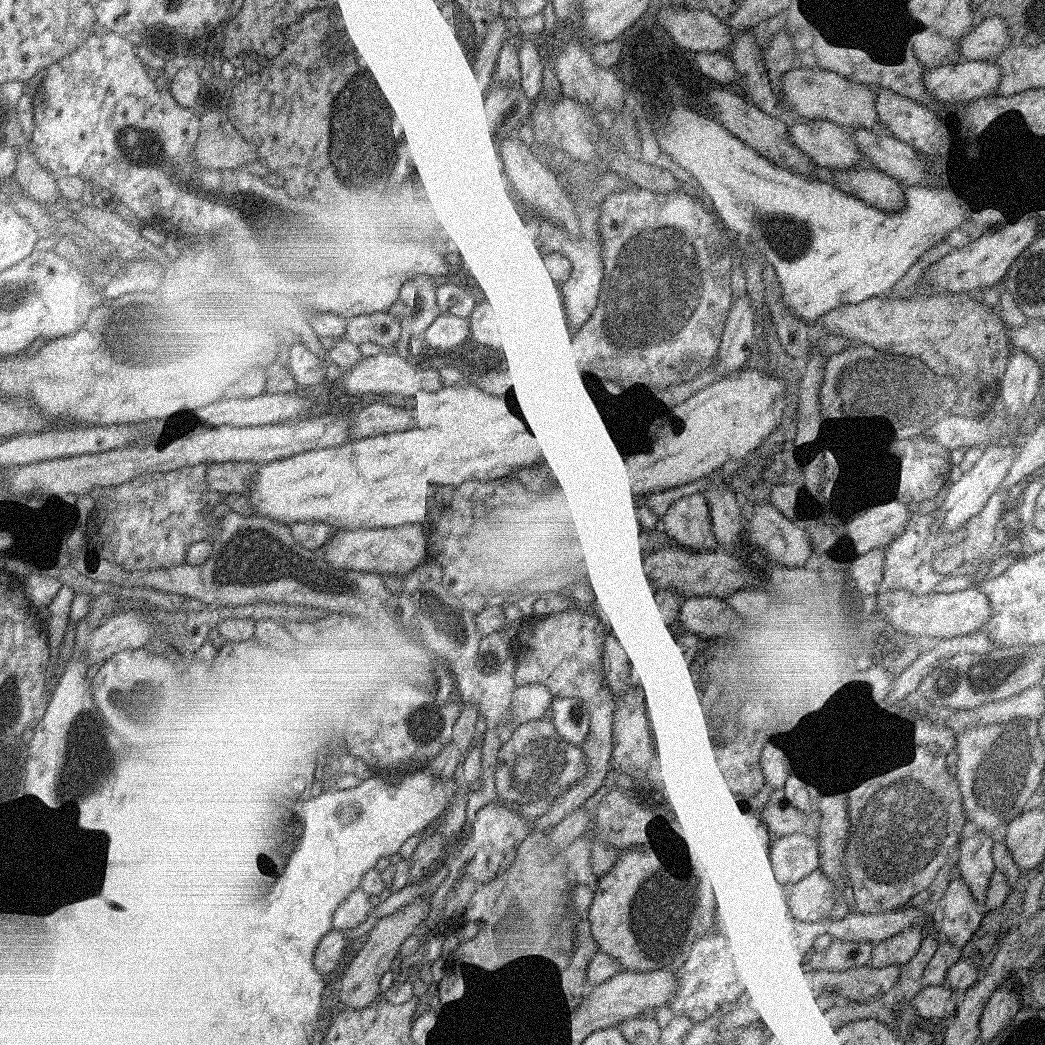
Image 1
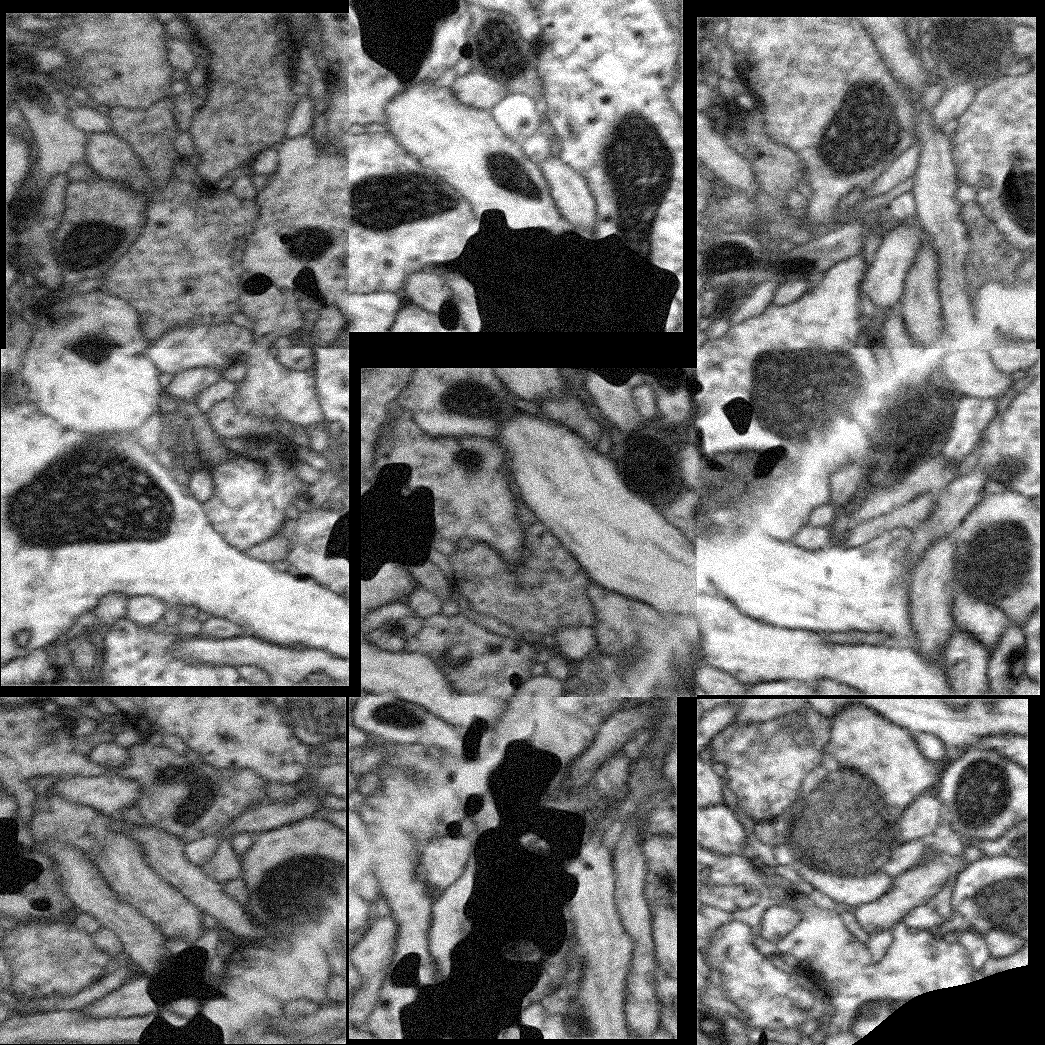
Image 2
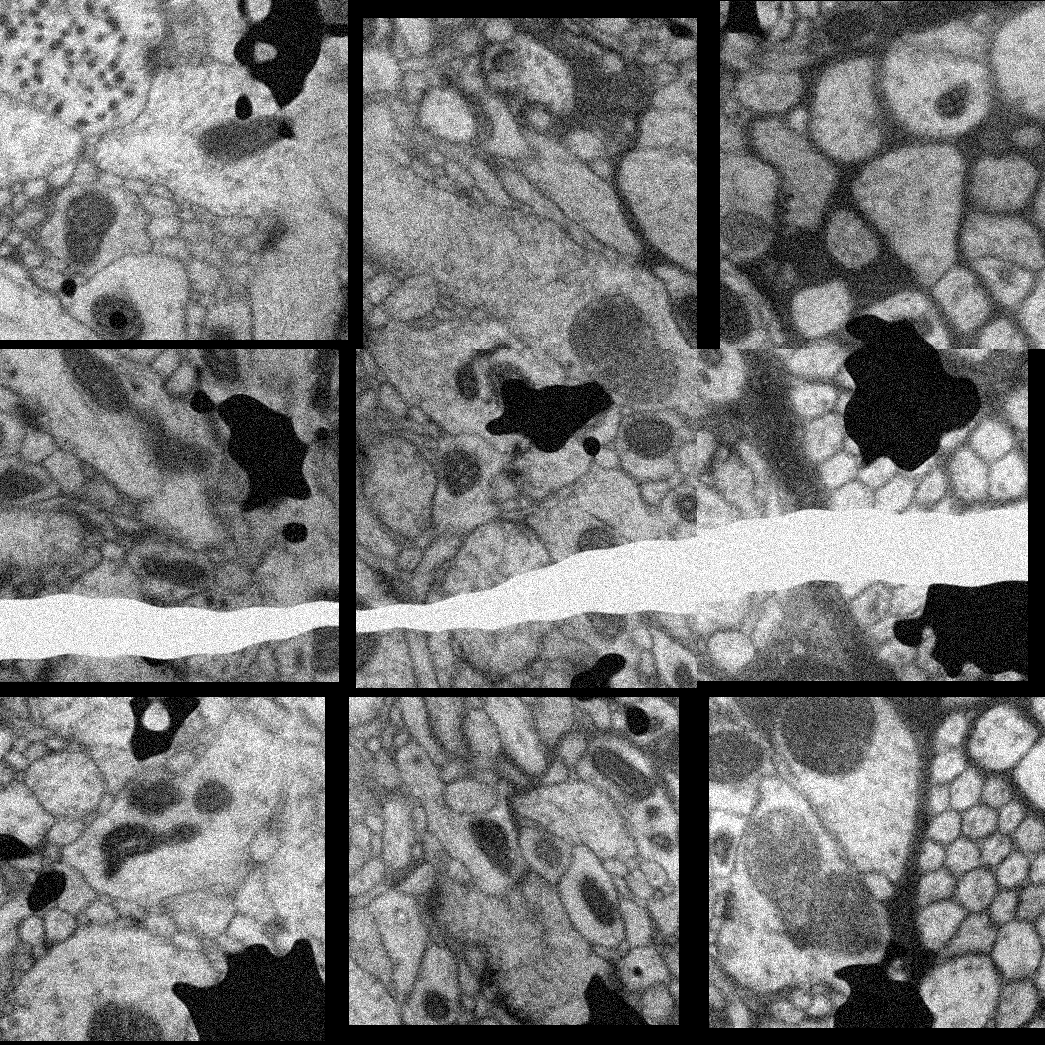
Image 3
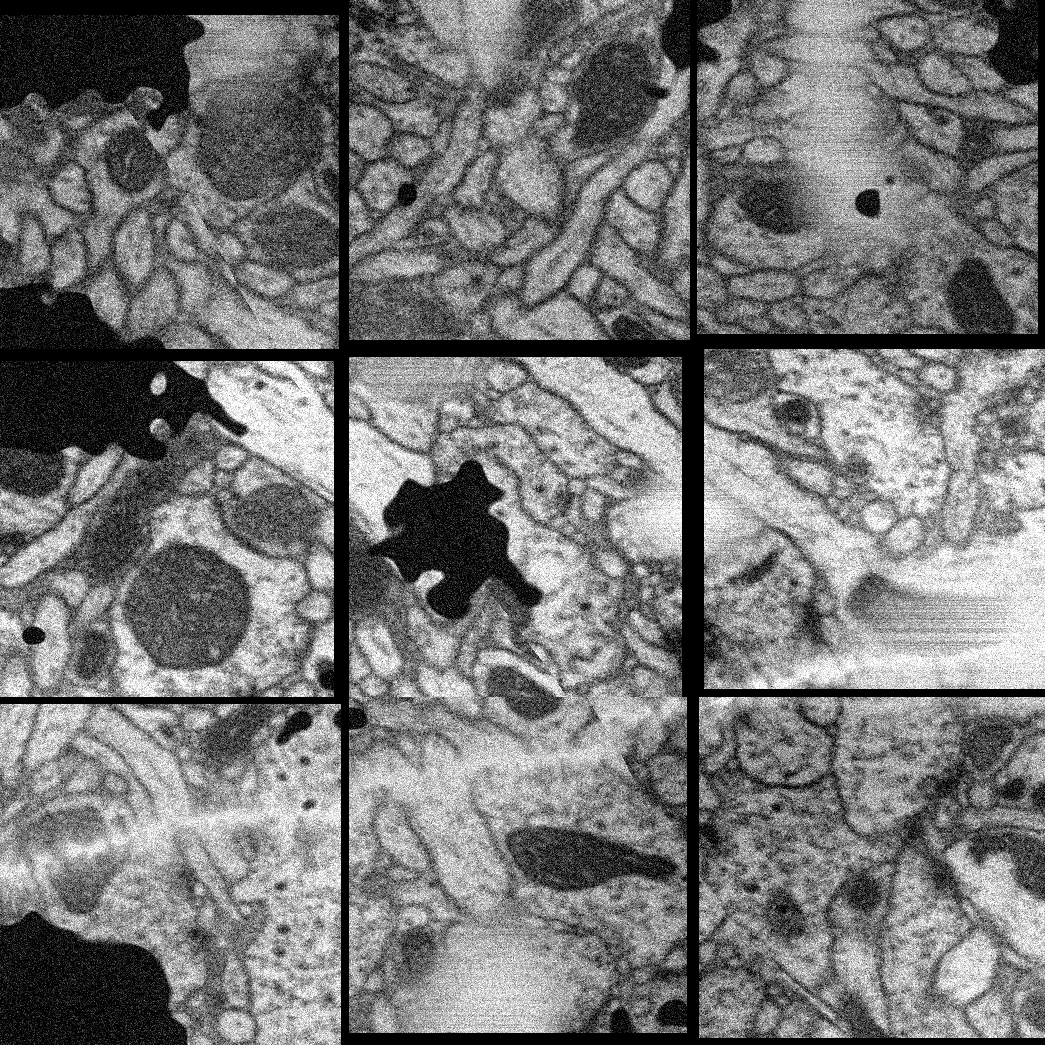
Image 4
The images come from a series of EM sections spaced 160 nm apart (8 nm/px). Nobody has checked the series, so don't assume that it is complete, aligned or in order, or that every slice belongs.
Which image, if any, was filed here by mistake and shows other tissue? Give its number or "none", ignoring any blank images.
3

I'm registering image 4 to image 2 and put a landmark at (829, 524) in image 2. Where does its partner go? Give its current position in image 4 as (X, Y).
(216, 462)

